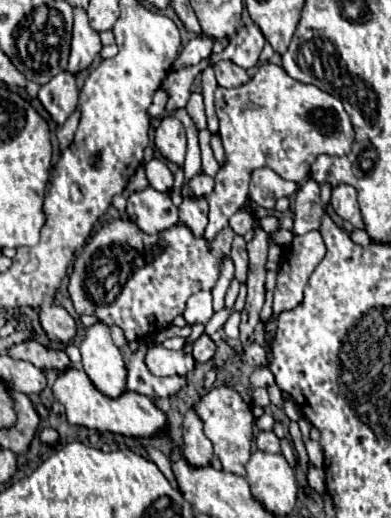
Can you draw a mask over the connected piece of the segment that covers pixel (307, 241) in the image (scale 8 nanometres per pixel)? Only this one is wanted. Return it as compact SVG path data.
M317 230L303 236L295 236L287 258L283 260L277 276L277 286L273 290L273 314L279 316L285 310L293 310L303 302L303 288L315 266L325 256L325 244Z

